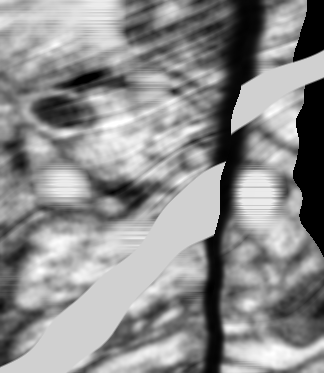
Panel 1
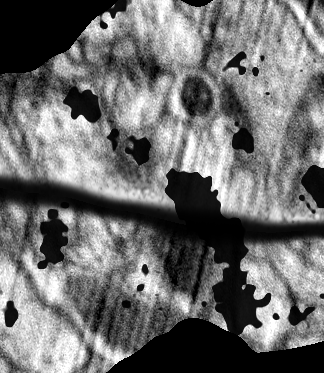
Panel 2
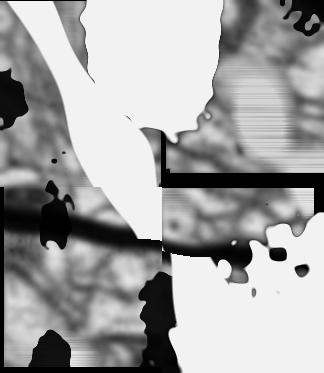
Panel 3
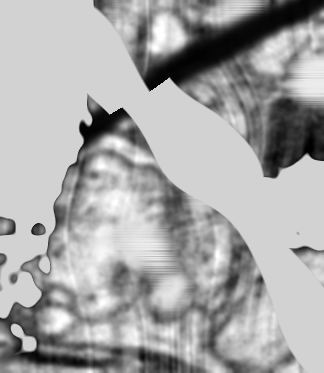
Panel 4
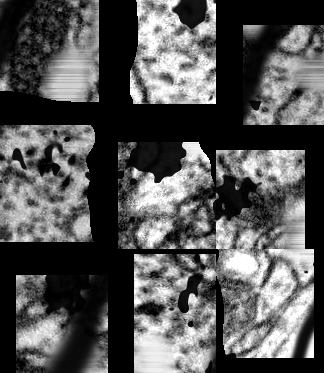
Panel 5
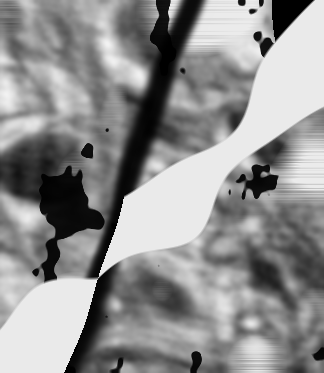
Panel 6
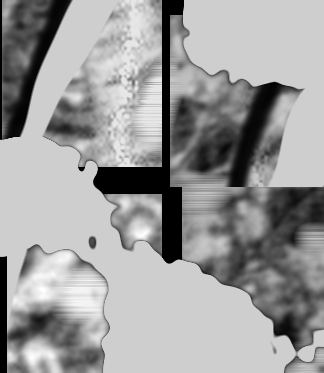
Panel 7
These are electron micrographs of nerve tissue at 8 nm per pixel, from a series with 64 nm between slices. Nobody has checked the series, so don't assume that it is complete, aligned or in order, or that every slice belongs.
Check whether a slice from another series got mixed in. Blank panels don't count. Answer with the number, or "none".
5

